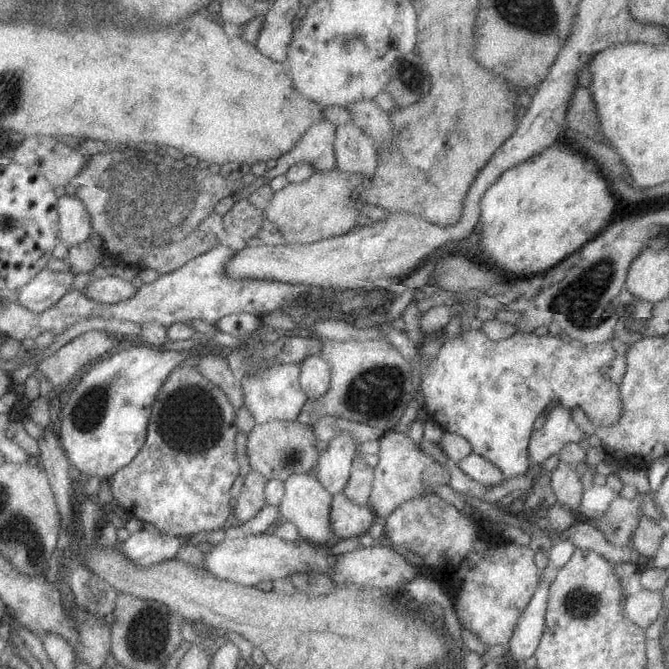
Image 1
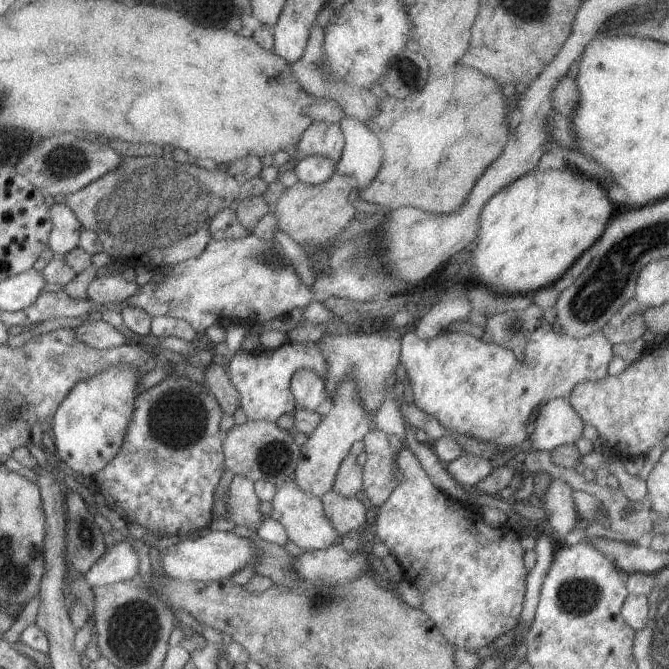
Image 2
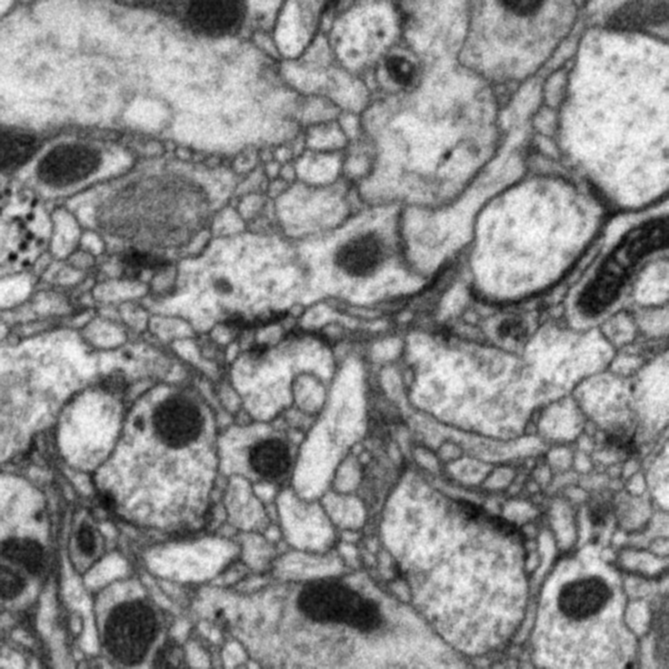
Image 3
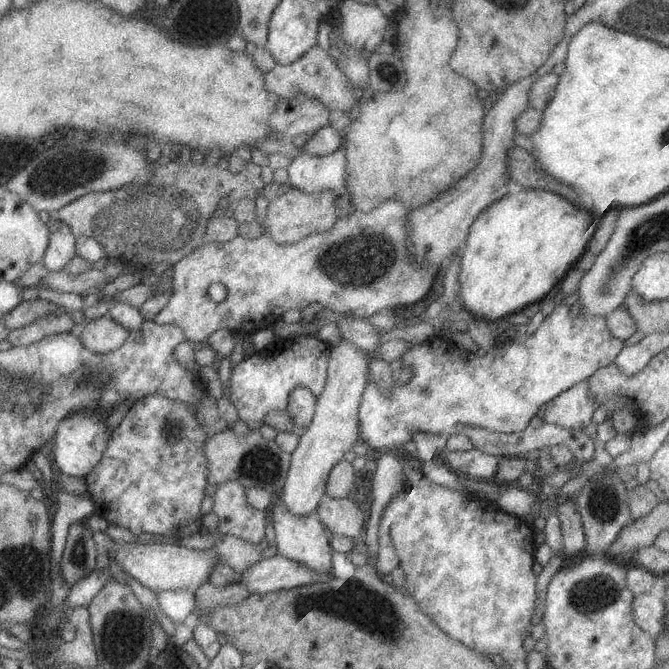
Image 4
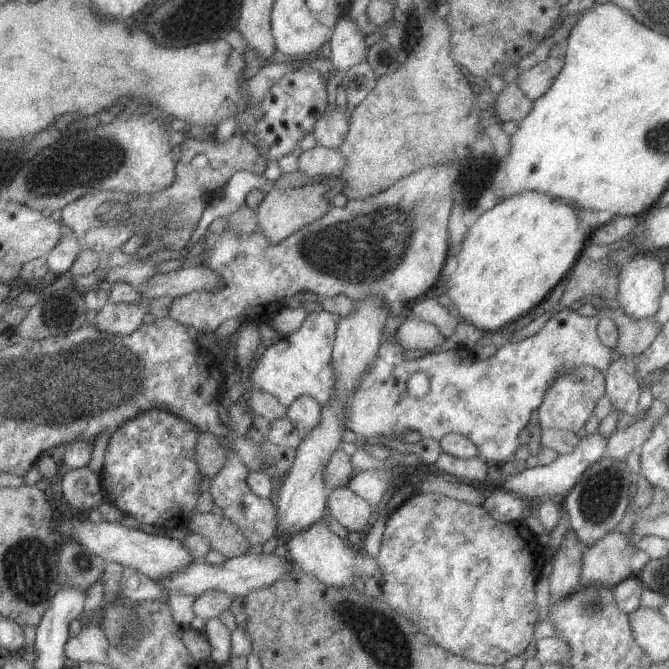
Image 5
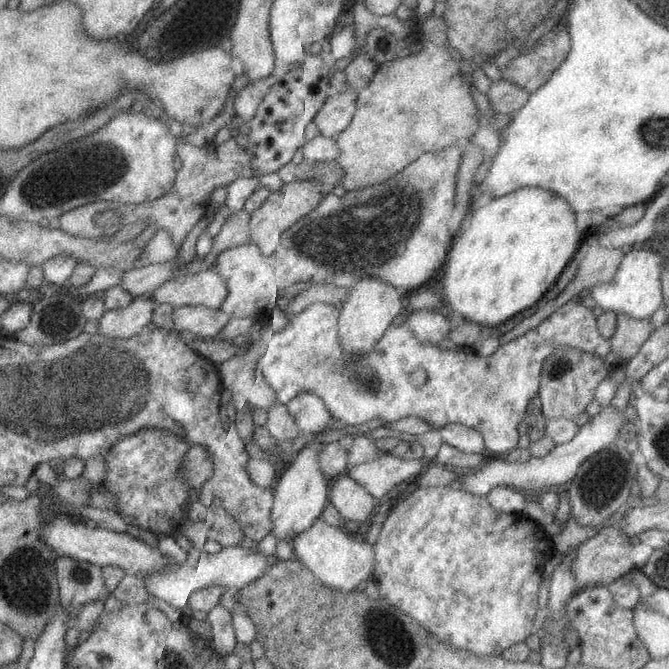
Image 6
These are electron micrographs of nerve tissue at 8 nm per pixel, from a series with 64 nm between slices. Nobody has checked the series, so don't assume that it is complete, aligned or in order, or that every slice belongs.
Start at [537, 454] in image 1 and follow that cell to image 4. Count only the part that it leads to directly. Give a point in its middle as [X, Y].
[575, 409]

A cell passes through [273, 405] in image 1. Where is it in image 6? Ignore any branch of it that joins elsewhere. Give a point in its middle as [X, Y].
[493, 394]

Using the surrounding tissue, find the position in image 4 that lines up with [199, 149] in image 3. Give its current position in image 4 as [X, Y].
[193, 156]

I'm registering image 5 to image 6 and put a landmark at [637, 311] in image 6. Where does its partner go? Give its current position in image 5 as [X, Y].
[635, 319]

